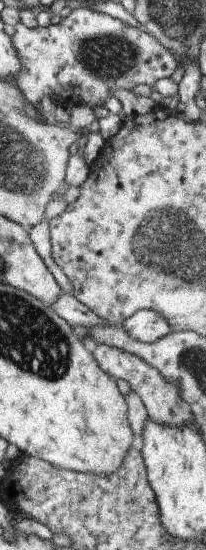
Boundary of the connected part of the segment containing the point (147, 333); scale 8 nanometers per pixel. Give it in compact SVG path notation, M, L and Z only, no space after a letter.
M144 309L133 313L122 322L121 327L132 339L152 343L170 333L170 327L164 317L154 313L152 309Z

